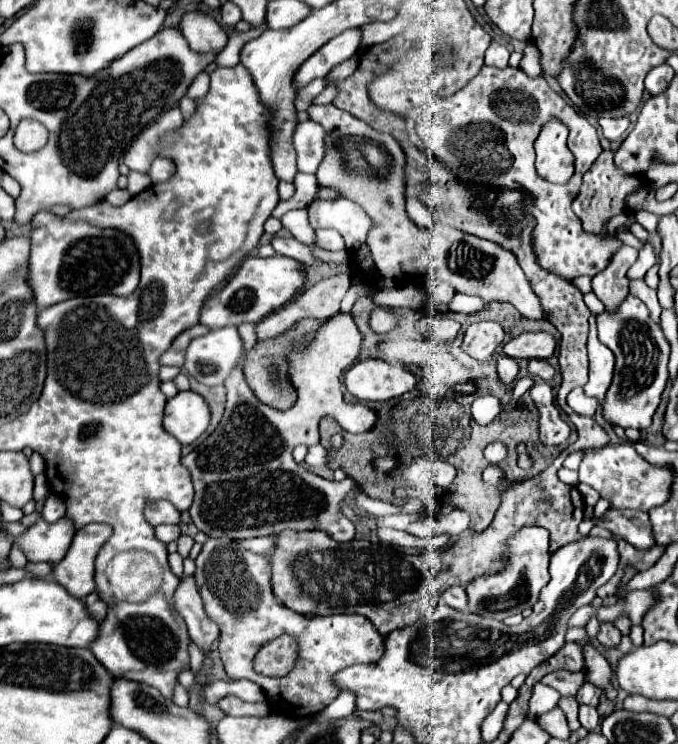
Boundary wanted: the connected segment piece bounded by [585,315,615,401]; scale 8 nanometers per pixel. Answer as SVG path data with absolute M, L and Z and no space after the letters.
M591 315L589 319L589 341L587 341L587 351L589 351L589 381L585 385L585 393L591 397L597 397L599 401L605 397L605 391L611 383L613 377L613 365L615 357L597 339L597 327L595 327L595 317Z

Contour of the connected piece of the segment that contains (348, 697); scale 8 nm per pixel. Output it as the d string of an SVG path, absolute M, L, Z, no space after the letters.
M339 693L339 697L329 705L325 707L319 715L323 715L325 719L341 719L341 717L347 717L355 711L355 695L353 693Z

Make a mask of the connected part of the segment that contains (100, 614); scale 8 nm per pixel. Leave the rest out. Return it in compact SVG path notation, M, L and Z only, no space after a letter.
M97 593L87 595L85 597L85 603L89 605L89 609L93 613L93 619L97 619L97 621L103 621L105 619L105 615L107 615L107 603L101 601L101 597Z

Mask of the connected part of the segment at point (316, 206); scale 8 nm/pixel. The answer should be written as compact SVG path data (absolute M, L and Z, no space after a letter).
M337 197L337 199L315 199L309 205L309 223L311 227L329 227L337 229L347 249L357 249L365 243L369 227L373 225L369 215L359 203L351 199Z

